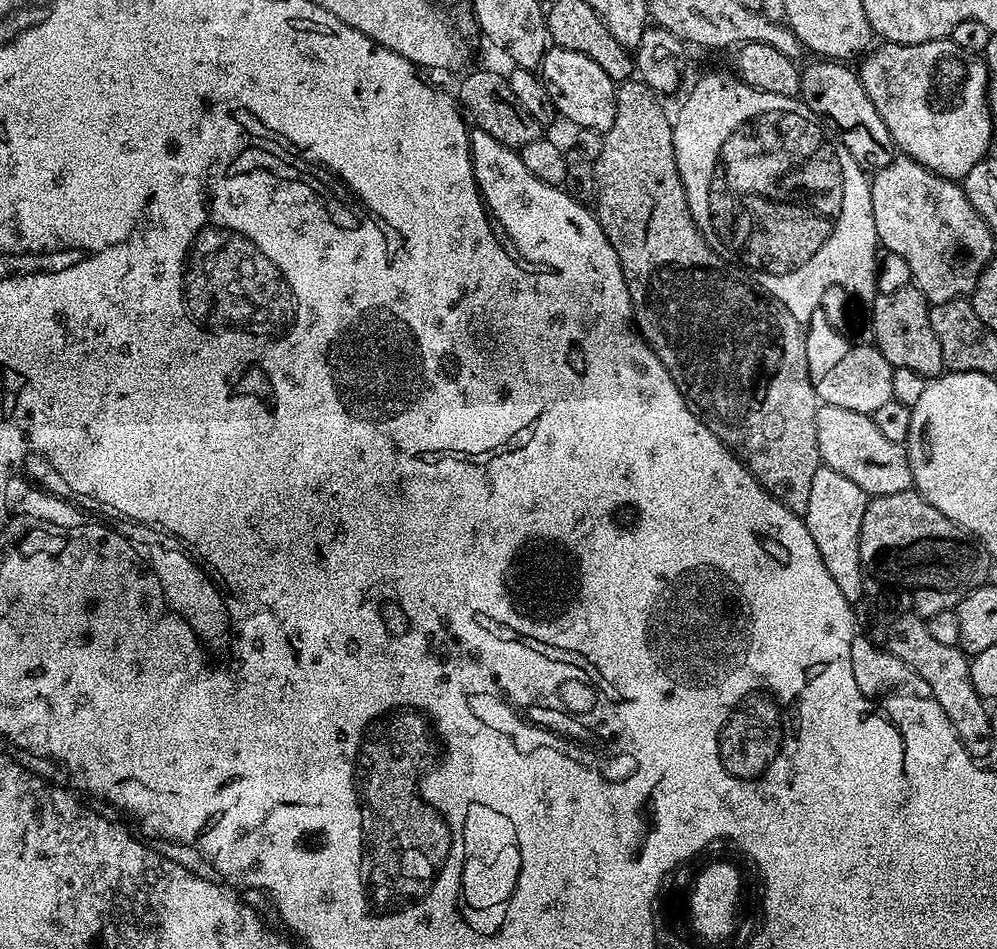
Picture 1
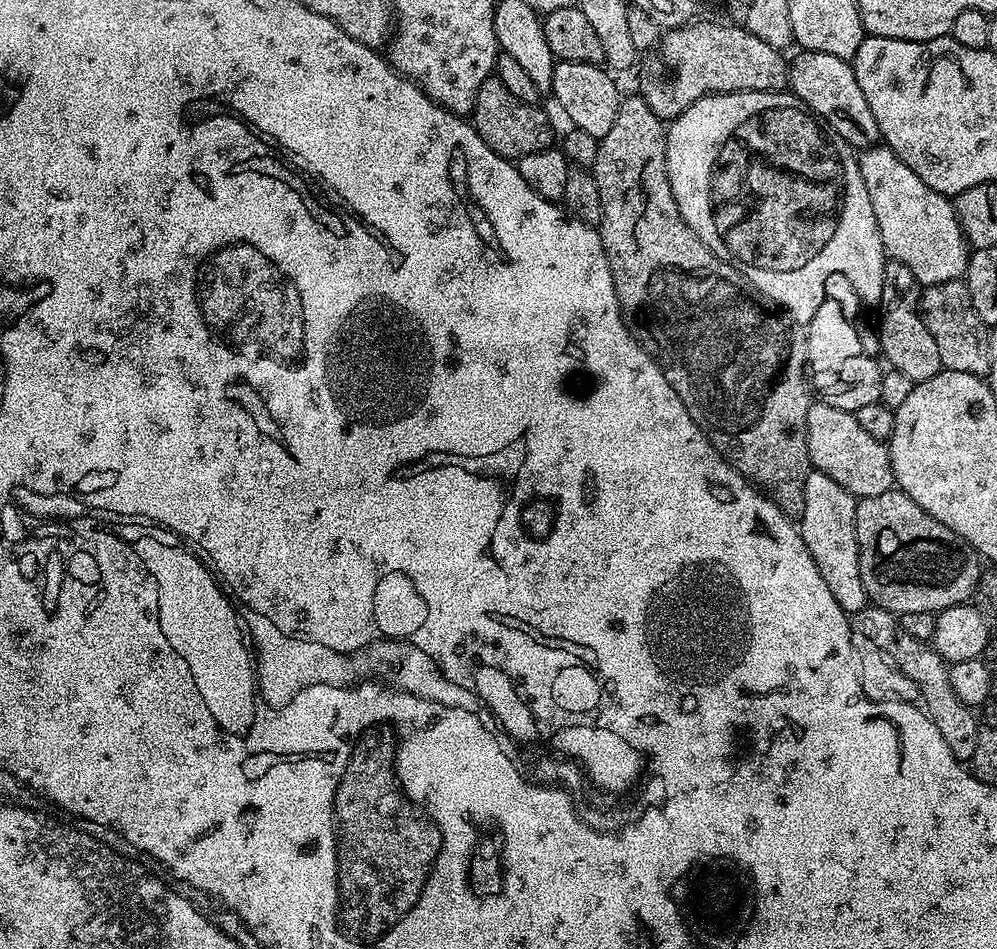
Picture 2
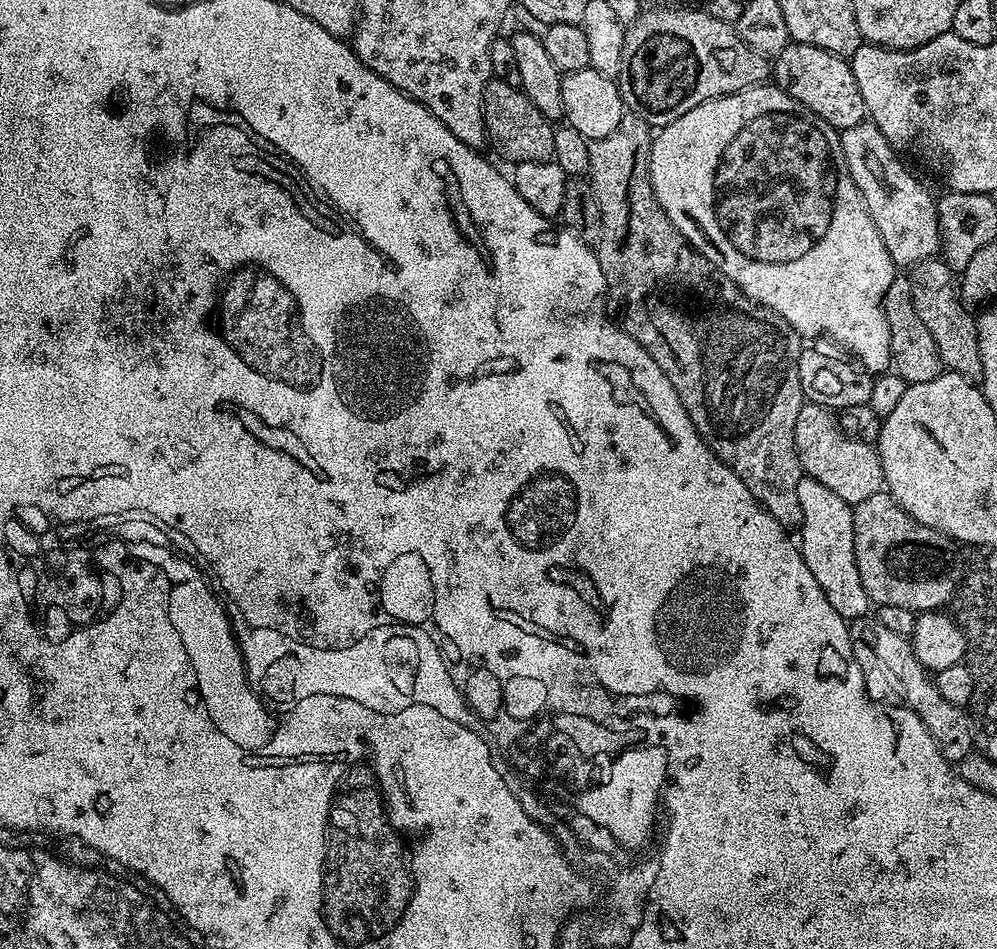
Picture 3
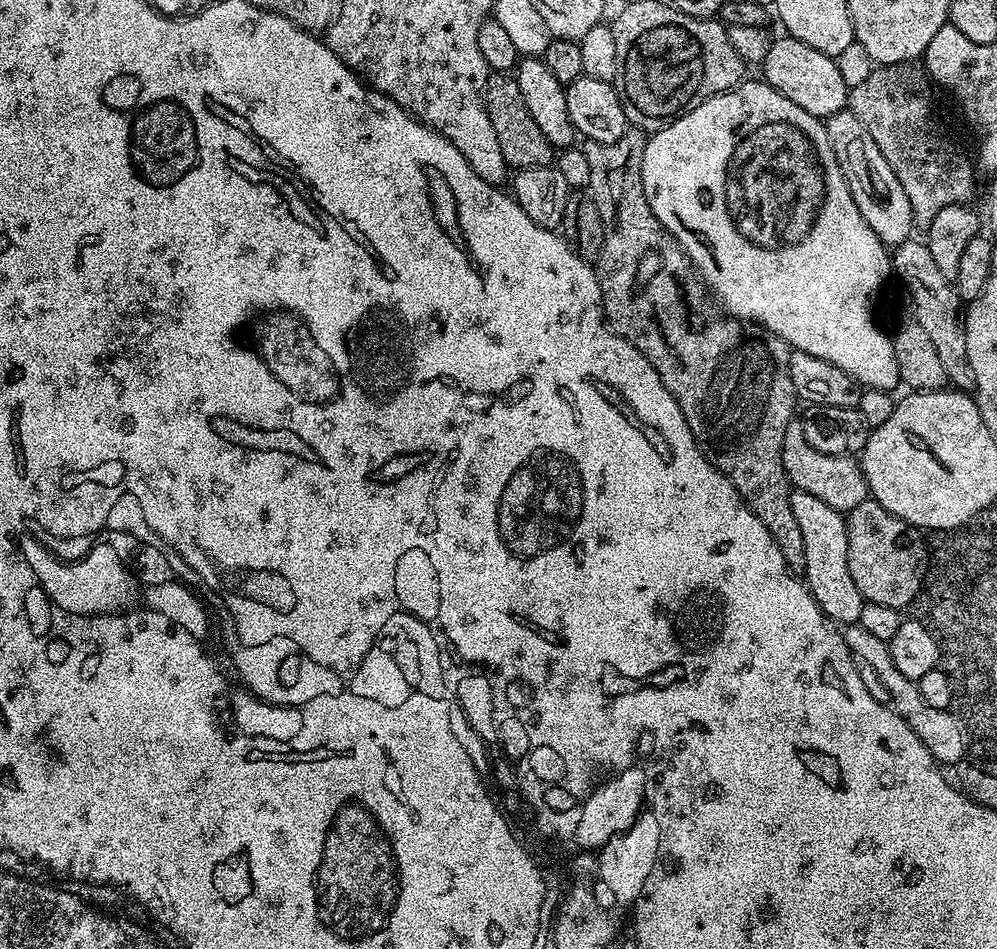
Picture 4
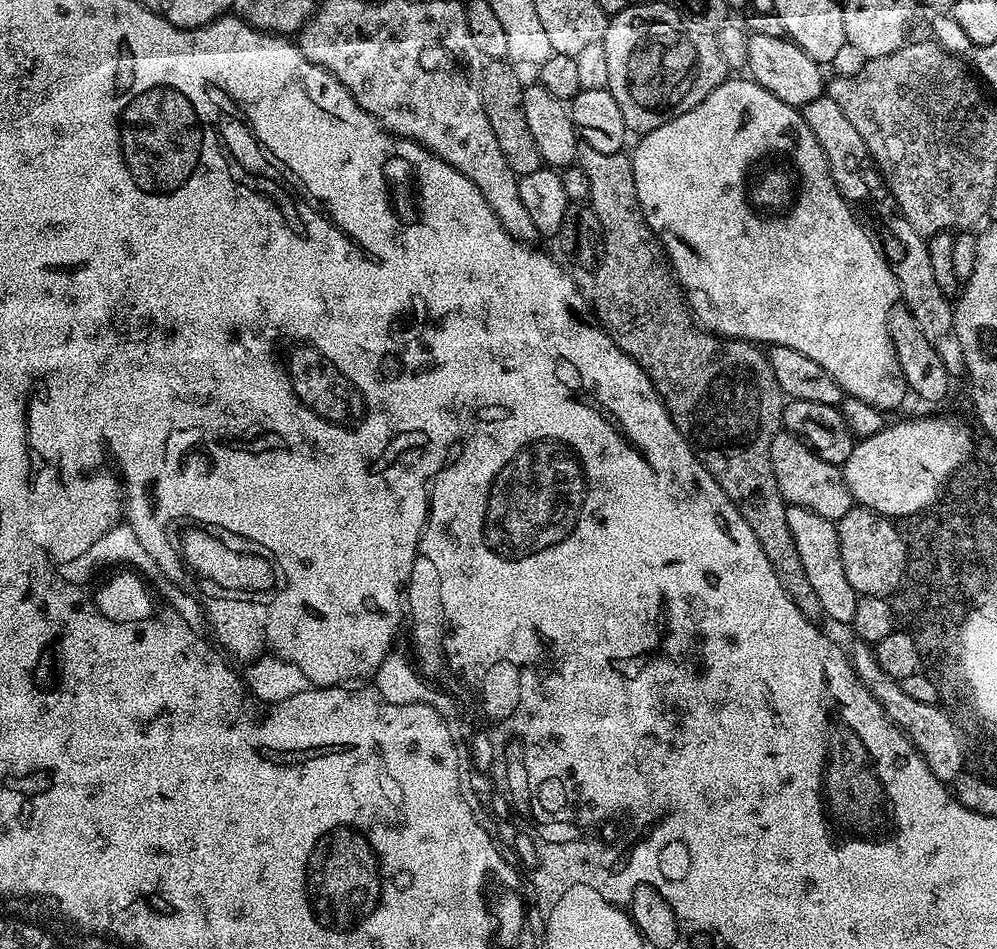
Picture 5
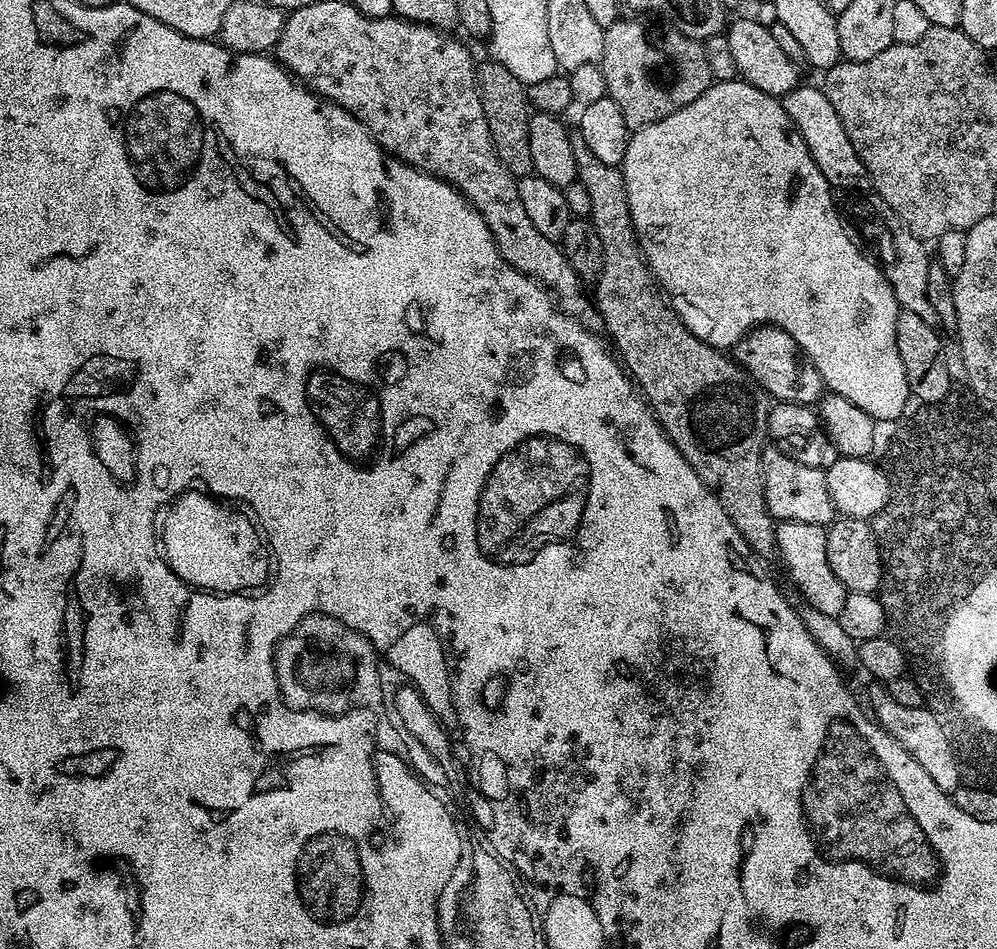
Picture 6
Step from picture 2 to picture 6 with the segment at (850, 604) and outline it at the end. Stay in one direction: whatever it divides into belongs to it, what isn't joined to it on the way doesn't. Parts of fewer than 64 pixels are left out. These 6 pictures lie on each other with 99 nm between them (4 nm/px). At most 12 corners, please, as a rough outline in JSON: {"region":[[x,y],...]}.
{"region":[[782,520],[776,551],[805,603],[839,616],[849,591],[826,528]]}

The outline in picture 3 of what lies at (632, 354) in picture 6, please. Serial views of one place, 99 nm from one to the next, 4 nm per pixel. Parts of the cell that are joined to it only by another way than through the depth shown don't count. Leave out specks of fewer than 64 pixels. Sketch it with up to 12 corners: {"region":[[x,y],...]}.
{"region":[[637,116],[590,143],[620,327],[799,529],[802,337],[666,218]]}

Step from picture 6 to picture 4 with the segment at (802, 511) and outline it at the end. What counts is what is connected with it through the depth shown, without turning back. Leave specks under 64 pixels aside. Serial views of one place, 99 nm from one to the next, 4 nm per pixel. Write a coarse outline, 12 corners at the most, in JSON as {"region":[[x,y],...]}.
{"region":[[803,419],[786,426],[782,466],[795,491],[850,513],[869,499],[850,456],[806,442]]}

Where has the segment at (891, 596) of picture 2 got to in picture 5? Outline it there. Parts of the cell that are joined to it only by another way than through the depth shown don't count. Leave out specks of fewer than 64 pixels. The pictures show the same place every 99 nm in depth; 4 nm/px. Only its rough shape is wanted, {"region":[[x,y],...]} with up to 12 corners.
{"region":[[853,506],[835,521],[859,595],[888,598],[910,559],[889,517]]}

